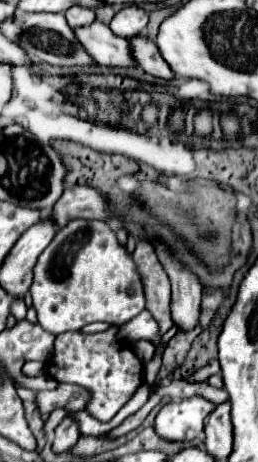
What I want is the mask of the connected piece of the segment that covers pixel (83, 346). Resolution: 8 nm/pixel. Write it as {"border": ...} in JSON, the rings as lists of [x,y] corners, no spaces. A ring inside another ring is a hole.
{"border":[[[111,325],[101,333],[61,333],[55,337],[55,349],[47,363],[47,373],[59,383],[73,383],[89,391],[89,403],[85,411],[97,421],[111,421],[115,413],[133,397],[143,383],[143,363],[131,351],[129,345],[119,341],[119,327]],[[119,351],[119,353],[117,353]]]}

